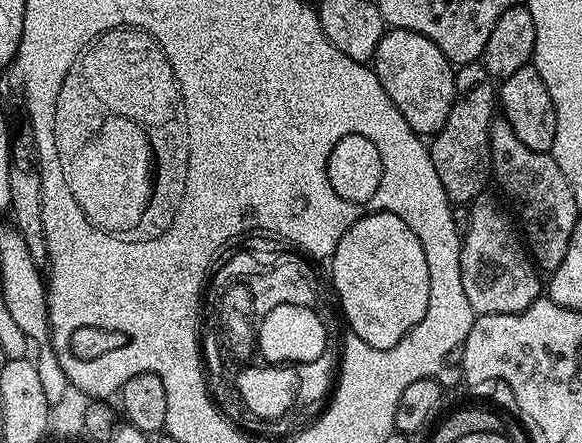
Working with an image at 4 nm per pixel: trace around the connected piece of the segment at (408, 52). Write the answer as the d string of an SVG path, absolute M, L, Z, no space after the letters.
M387 28L374 52L372 68L414 133L433 135L444 127L454 102L455 66L432 39L416 31Z

